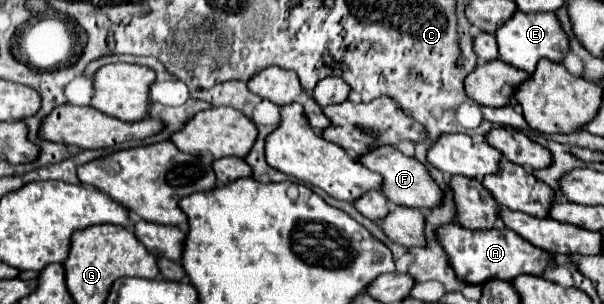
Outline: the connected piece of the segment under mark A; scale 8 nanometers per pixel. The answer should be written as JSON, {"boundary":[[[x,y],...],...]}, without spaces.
{"boundary":[[[449,224],[439,228],[439,242],[449,254],[449,262],[459,280],[467,284],[485,284],[489,280],[505,280],[513,282],[513,278],[521,274],[541,276],[547,268],[555,266],[555,258],[549,252],[529,244],[513,230],[499,226],[491,230],[467,230],[459,224]]]}

